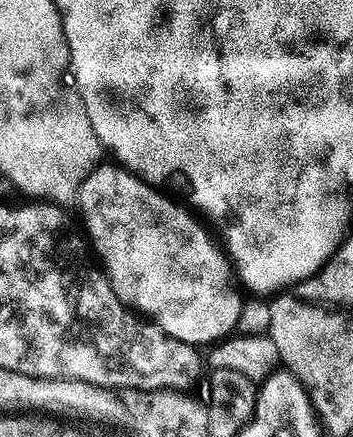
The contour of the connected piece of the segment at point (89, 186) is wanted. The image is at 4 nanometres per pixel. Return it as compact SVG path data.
M102 162L91 174L87 174L76 199L76 203L81 204L88 243L119 302L123 302L134 313L158 324L166 336L184 344L213 346L232 337L235 332L233 327L240 320L242 323L242 289L235 279L235 268L230 257L217 249L208 230L196 220L198 217L184 203L181 205L176 202L181 203L160 187L141 180L116 162Z

